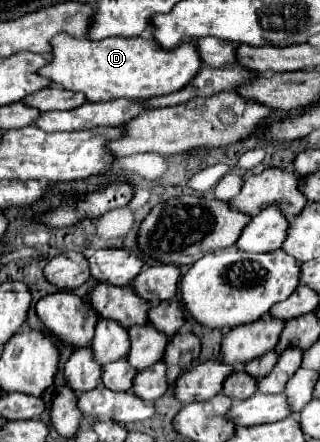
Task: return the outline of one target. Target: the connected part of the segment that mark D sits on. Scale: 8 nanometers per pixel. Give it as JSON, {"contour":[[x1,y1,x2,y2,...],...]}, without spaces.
{"contour":[[59,34,51,40,51,60,45,68,37,70,43,78,49,78,53,84,59,84,63,90,69,92,83,92,87,102,105,102,115,98,127,100,147,100,153,96,163,96,181,90,187,82,199,72,201,58,193,44,181,44,177,50,165,50,153,38,103,38,103,40,87,40,87,38,73,38,69,34]]}

